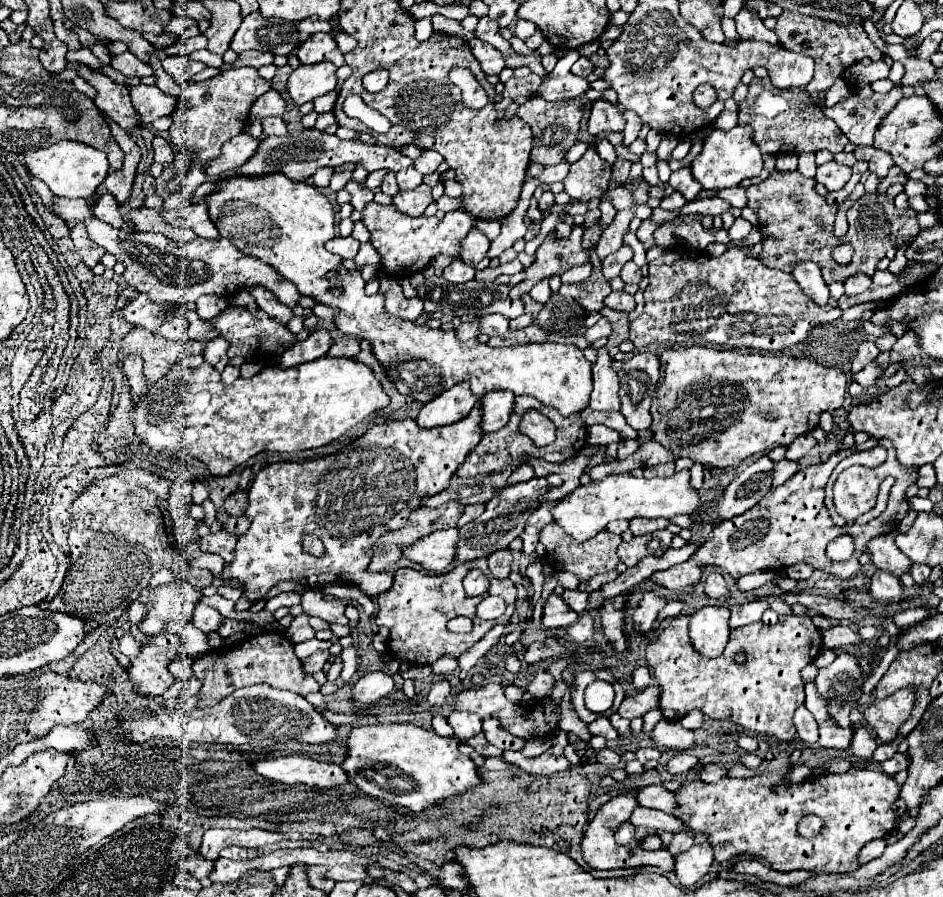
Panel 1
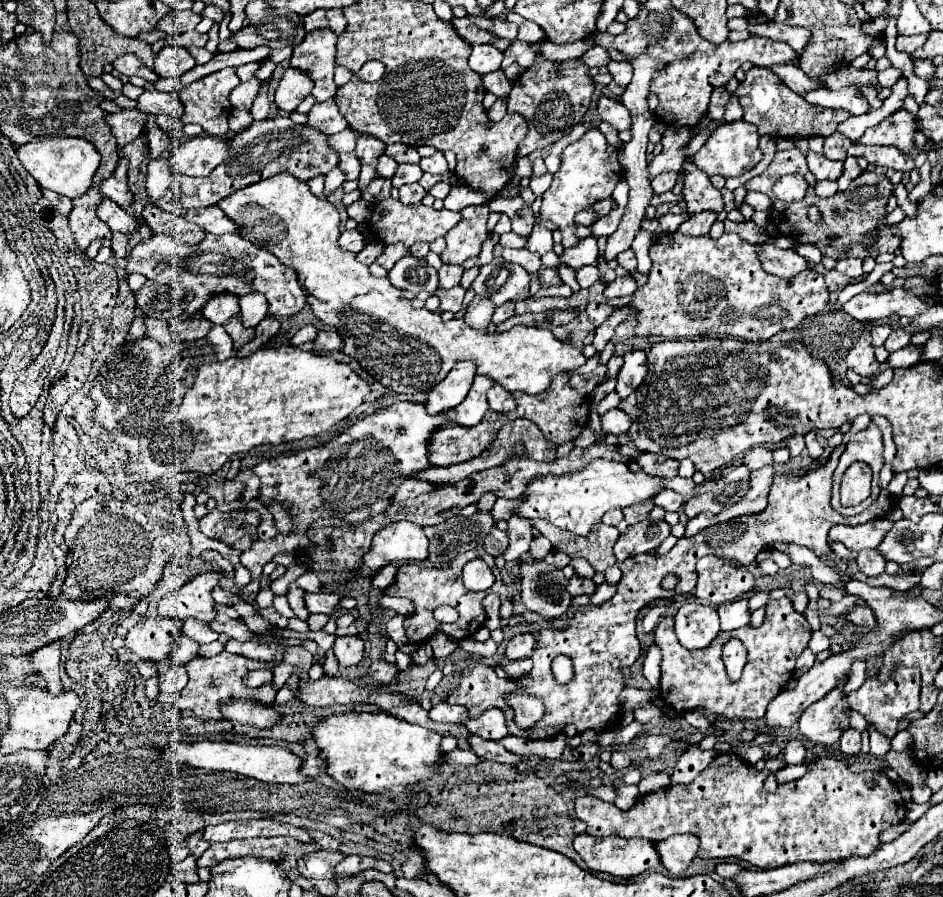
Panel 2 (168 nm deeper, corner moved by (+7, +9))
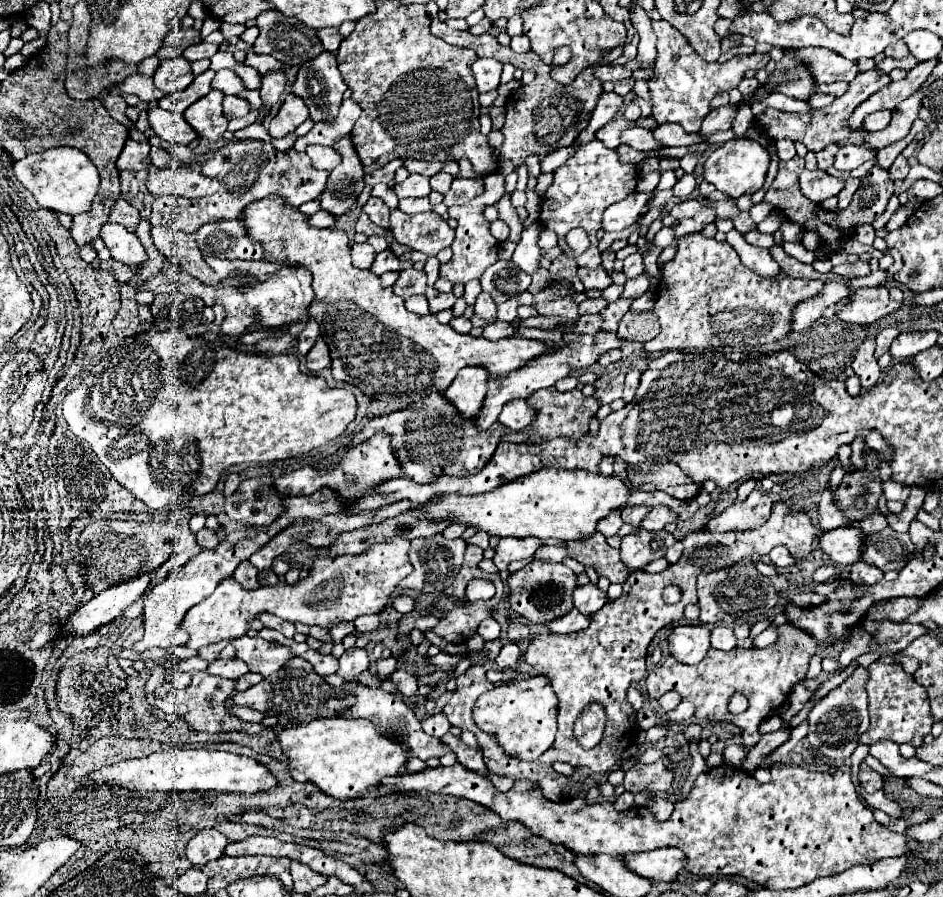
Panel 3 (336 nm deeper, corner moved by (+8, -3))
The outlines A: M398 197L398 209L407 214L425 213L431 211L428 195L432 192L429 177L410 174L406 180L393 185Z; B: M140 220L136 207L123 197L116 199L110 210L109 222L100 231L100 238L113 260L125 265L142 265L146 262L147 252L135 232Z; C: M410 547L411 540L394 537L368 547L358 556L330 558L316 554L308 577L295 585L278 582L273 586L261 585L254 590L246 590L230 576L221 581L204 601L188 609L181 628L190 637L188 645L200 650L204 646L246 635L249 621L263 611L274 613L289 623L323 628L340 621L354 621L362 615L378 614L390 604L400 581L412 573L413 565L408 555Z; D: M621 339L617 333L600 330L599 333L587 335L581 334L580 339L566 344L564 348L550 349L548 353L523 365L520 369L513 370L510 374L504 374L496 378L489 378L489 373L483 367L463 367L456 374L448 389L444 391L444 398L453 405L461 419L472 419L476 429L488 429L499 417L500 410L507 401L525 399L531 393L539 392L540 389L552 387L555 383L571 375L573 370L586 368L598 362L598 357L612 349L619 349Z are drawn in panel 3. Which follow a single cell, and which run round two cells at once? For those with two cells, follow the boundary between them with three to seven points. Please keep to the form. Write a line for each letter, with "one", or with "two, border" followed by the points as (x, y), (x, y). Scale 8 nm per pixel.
A: two, border (427, 197), (405, 197), (398, 199)
B: two, border (109, 222), (116, 222), (134, 232)
C: one
D: two, border (489, 378), (486, 381), (486, 391), (483, 400), (472, 418)

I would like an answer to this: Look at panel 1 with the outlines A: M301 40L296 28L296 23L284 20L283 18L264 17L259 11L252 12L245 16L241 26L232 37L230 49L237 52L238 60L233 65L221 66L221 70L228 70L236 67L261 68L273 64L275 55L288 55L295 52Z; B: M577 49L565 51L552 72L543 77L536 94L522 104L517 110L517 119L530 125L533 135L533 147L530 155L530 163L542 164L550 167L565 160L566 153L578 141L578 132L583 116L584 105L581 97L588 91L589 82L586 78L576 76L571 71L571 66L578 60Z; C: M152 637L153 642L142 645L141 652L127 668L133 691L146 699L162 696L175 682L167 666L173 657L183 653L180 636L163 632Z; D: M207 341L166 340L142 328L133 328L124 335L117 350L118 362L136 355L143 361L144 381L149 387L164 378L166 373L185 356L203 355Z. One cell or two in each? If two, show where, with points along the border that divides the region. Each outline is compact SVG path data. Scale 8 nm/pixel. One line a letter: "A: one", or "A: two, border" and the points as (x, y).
A: two, border (239, 54), (246, 49), (258, 49), (275, 54)
B: two, border (535, 95), (539, 95), (549, 101), (580, 97)
C: one
D: one

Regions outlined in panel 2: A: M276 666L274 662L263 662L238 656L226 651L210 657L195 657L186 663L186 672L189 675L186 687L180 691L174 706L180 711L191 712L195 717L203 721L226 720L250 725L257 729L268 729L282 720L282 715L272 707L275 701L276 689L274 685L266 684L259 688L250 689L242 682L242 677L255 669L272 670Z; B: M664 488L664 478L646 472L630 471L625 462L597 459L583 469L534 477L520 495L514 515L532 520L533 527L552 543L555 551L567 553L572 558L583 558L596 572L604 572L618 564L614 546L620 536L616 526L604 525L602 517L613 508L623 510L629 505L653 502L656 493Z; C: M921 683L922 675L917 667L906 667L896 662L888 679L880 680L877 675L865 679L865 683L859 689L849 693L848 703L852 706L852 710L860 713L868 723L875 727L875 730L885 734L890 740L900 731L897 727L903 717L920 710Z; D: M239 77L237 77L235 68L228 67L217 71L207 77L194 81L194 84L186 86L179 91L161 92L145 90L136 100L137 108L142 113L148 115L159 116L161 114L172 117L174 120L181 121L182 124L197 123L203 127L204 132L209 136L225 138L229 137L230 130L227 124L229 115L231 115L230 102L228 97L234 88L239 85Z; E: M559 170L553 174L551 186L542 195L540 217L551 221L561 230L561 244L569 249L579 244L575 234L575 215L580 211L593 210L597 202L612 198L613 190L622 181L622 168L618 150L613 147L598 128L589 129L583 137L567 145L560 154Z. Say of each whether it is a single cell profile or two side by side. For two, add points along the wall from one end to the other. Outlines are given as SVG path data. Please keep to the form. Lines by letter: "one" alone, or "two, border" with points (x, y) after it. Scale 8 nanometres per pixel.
A: two, border (271, 706), (259, 705), (247, 699), (230, 699), (219, 706), (222, 717)
B: two, border (532, 520), (544, 519), (561, 529), (579, 535), (587, 534), (597, 522), (601, 522)
C: one
D: two, border (179, 91), (180, 101), (183, 105), (181, 120)
E: one

